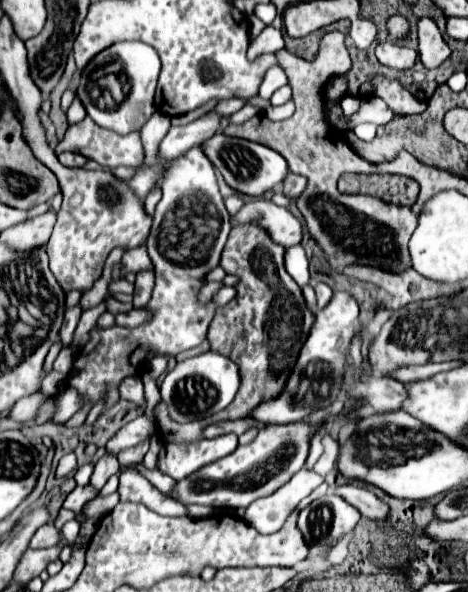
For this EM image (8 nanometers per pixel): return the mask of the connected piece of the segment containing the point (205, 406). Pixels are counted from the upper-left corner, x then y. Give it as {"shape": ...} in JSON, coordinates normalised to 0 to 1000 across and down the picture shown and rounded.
{"shape":[[[440,595],[376,611],[376,618],[355,632],[342,652],[342,666],[346,666],[346,679],[359,686],[363,706],[393,716],[406,709],[444,706],[479,693],[500,676],[509,652],[513,652],[509,618],[466,595]]]}

